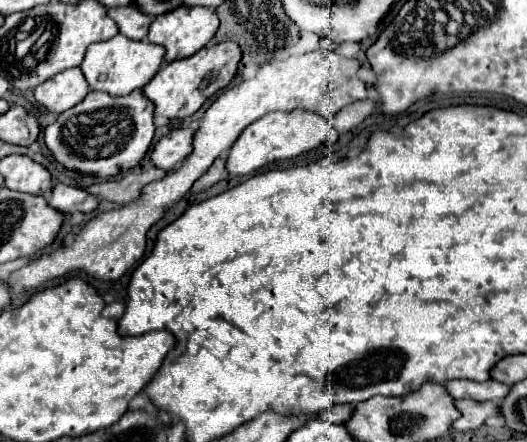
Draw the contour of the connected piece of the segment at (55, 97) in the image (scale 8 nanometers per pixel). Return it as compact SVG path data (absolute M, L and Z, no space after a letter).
M76 69L62 71L52 79L44 81L34 89L34 99L38 105L44 105L48 111L64 113L70 107L78 105L90 93L88 81L84 81L84 73Z

